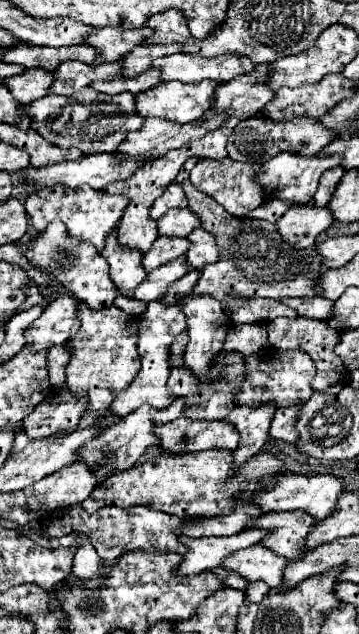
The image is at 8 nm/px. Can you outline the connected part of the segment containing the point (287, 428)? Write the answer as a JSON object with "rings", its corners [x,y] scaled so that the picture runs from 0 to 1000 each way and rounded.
{"rings":[[[811,639],[811,645],[772,645],[760,667],[755,667],[749,689],[822,699],[822,689],[827,689],[822,664],[833,658],[833,645],[844,645],[844,639]]]}

